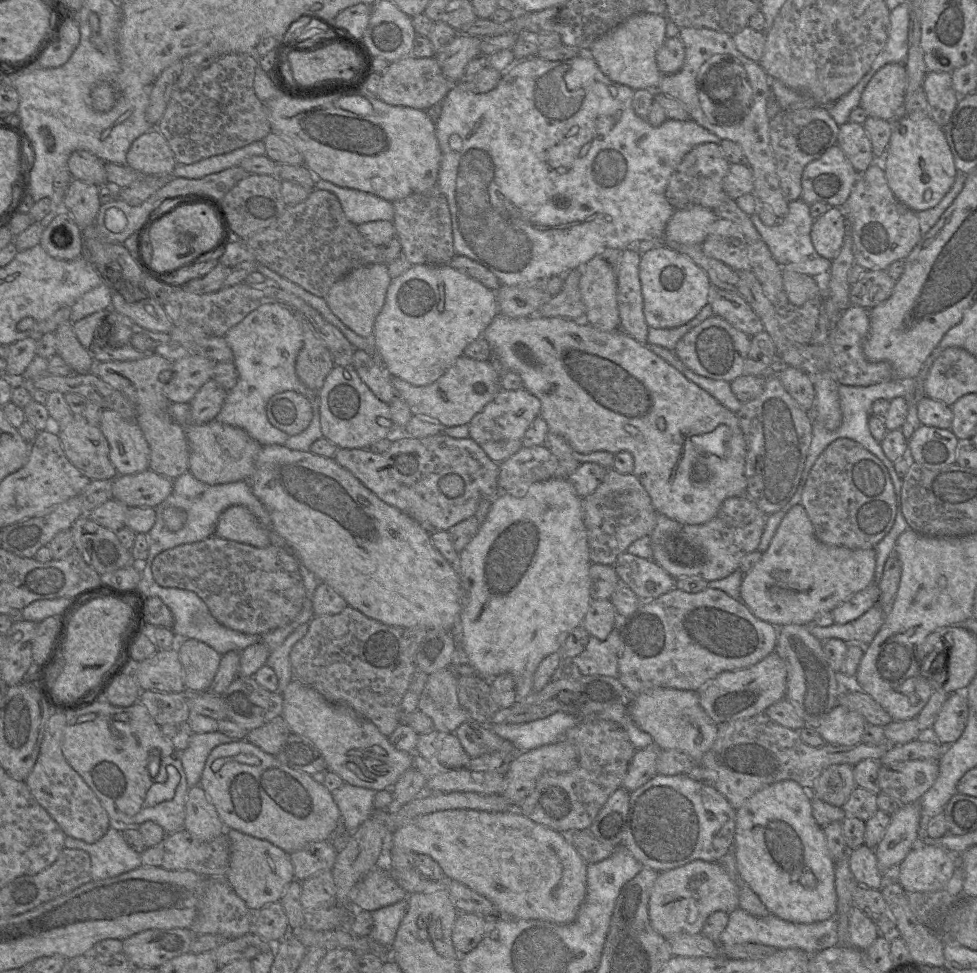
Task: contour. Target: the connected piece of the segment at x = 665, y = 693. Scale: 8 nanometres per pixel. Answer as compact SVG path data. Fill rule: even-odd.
M658 689L638 694L627 707L631 720L641 730L650 734L654 744L661 750L675 749L686 753L694 762L699 761L703 755L714 745L718 735L718 725L707 715L702 706L697 691L680 689Z

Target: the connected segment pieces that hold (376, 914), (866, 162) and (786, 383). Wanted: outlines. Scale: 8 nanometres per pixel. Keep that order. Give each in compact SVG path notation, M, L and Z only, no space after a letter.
M407 898L371 912L373 929L370 938L383 949L390 949L407 909Z
M848 120L840 125L837 144L858 172L864 172L876 159L864 125Z
M786 367L778 377L785 390L799 406L806 412L811 411L815 397L811 376L798 369Z

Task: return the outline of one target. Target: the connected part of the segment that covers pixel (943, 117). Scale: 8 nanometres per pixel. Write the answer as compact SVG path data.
M927 72L923 90L929 103L930 117L943 127L950 120L960 99L953 88L951 73Z

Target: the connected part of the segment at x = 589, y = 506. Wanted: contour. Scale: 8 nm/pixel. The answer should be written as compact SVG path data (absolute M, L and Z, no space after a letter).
M608 469L603 482L593 493L582 498L581 504L592 563L614 566L618 556L632 543L651 535L658 520L658 513L638 478L615 469Z

